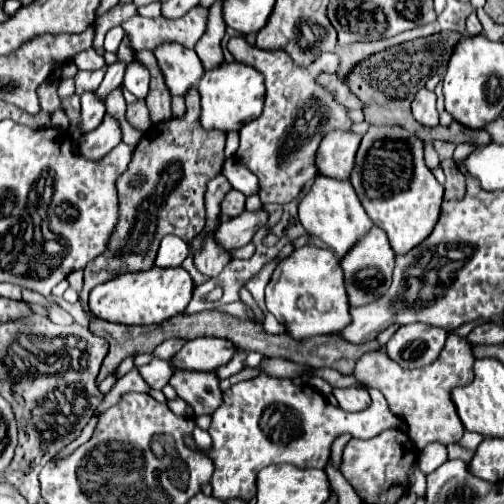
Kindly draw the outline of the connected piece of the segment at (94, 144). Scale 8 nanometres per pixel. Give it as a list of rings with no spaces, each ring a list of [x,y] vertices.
[[[105,114],[103,122],[95,130],[77,140],[77,150],[87,158],[101,158],[121,144],[121,136],[121,122],[115,116]]]

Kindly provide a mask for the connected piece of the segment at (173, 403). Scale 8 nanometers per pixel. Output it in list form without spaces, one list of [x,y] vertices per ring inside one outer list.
[[[177,398],[177,400],[169,400],[167,406],[169,406],[171,412],[175,412],[177,416],[193,416],[193,410],[191,410],[191,408],[187,406],[187,402],[181,400],[181,398]]]

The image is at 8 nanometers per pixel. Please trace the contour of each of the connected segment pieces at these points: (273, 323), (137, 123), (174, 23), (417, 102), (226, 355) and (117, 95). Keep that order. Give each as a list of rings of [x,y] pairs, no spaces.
[[[267,313],[262,324],[263,330],[268,334],[280,334],[285,332],[285,326],[281,324],[271,313]]]
[[[139,100],[137,104],[129,104],[127,106],[127,122],[133,128],[141,130],[141,132],[147,132],[153,126],[151,116],[149,116],[149,110],[147,110],[147,106],[145,106],[143,100]]]
[[[195,6],[185,16],[175,20],[169,20],[165,16],[133,16],[125,20],[121,26],[129,36],[133,50],[153,50],[155,46],[159,46],[159,42],[179,42],[187,48],[195,48],[197,40],[207,30],[207,16],[207,8]]]
[[[421,88],[417,92],[411,108],[413,108],[413,116],[417,122],[421,122],[425,126],[437,126],[439,124],[439,112],[435,108],[435,92]]]
[[[203,336],[185,342],[185,346],[177,352],[177,358],[173,358],[171,364],[183,370],[211,372],[219,366],[229,364],[237,352],[239,348],[233,342],[227,342],[227,338]]]
[[[117,86],[113,92],[109,92],[109,96],[105,98],[105,106],[107,106],[107,112],[117,114],[117,118],[125,120],[125,98],[123,98],[121,86]]]

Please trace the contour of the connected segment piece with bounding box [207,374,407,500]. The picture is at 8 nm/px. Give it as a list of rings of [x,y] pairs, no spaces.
[[[259,374],[223,392],[223,404],[211,416],[209,434],[213,438],[213,448],[207,456],[215,464],[211,478],[213,496],[219,500],[251,500],[261,468],[287,462],[297,468],[325,470],[331,456],[331,444],[337,436],[351,434],[353,438],[365,440],[391,428],[407,431],[403,420],[389,410],[379,390],[373,390],[373,404],[367,410],[351,414],[329,404],[315,388],[311,392],[307,386],[295,386],[291,380]]]

